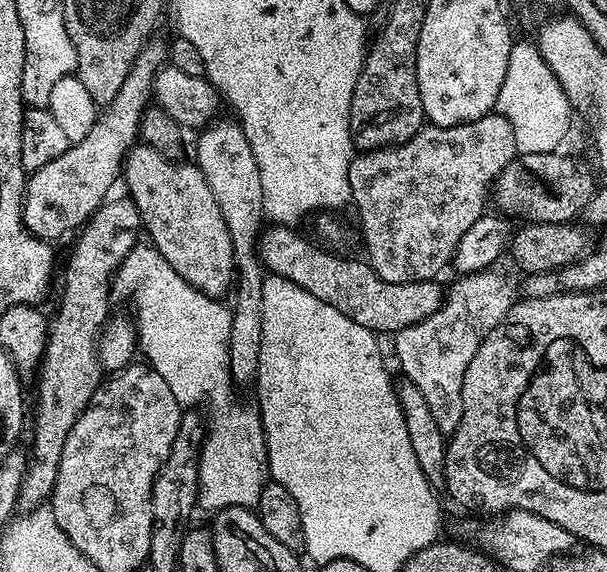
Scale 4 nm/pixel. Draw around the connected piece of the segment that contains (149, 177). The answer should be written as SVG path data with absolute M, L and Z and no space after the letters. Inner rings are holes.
M139 143L127 155L125 181L129 200L139 212L142 228L149 236L150 244L181 275L205 297L226 298L227 288L232 288L236 276L233 243L221 219L221 207L205 183L205 175L199 166L186 160L170 161L153 147Z

